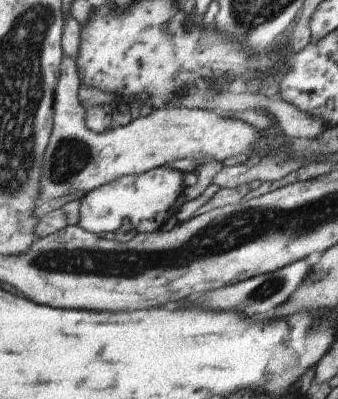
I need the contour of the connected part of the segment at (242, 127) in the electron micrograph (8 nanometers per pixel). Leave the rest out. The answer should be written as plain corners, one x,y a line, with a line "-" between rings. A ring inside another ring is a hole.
65,56
55,92
55,126
45,154
43,190
39,202
80,190
90,192
119,178
167,166
180,158
196,161
208,158
223,163
256,148
265,150
265,136
262,138
261,132
252,124
208,109
176,106
154,109
145,117
97,133
88,128
88,110
79,95
81,87
77,60

